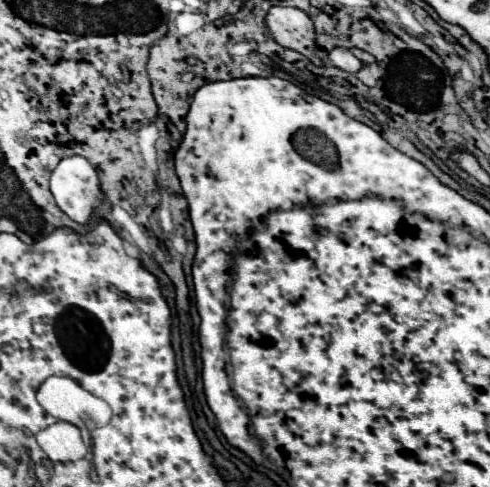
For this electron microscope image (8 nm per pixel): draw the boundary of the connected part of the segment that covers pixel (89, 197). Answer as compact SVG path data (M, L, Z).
M82 156L60 160L50 176L50 192L58 208L82 226L90 222L94 208L104 200L98 172Z

